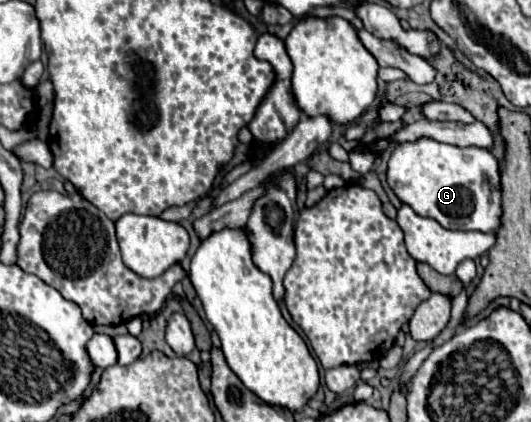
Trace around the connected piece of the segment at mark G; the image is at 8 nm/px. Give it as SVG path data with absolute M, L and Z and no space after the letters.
M429 138L397 146L389 158L387 182L403 204L409 204L417 216L437 220L449 230L495 232L501 218L499 164L489 150L459 148Z

